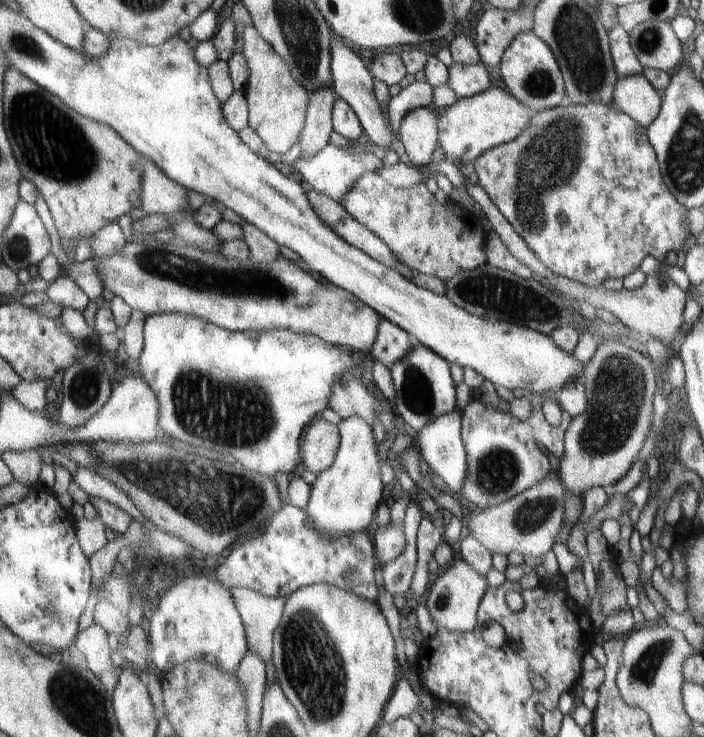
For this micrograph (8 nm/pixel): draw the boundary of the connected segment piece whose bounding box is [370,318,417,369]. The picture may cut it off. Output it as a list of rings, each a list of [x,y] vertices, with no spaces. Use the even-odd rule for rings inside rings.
[[[382,318],[377,342],[370,355],[391,369],[395,362],[405,358],[415,348],[416,341],[409,332]]]

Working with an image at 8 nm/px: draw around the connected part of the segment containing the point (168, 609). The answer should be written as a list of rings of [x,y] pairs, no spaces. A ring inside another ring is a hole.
[[[183,576],[165,593],[156,594],[158,607],[149,619],[151,658],[157,673],[193,660],[205,660],[225,673],[236,674],[249,644],[243,618],[229,588],[207,576]]]

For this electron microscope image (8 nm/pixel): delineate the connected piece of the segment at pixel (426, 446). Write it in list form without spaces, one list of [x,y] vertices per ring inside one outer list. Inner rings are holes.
[[[457,408],[449,414],[435,418],[435,422],[427,424],[423,430],[414,433],[414,438],[419,444],[423,461],[436,473],[456,496],[463,492],[463,484],[469,474],[469,460],[466,445],[462,440],[462,412]]]

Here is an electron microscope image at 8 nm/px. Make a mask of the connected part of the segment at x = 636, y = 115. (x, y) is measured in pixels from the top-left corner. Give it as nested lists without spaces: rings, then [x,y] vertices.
[[[640,73],[618,78],[611,102],[615,110],[646,128],[655,120],[661,98]]]

